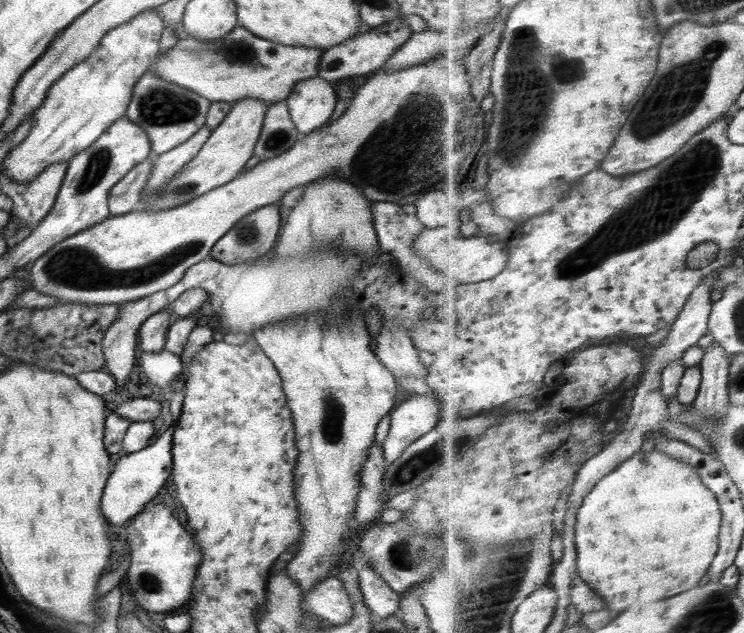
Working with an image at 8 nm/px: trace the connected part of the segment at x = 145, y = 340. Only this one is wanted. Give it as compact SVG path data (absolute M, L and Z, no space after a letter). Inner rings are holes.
M158 311L150 315L138 331L138 343L142 352L162 352L165 350L166 333L170 327L170 314L168 311Z

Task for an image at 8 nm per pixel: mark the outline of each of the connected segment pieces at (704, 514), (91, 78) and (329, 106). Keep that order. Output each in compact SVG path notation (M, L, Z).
M658 448L649 452L640 450L614 469L608 478L598 482L598 488L592 490L580 508L576 540L580 574L608 600L610 608L616 606L624 610L636 602L658 602L678 596L698 587L709 574L721 549L723 521L721 501L696 467Z
M152 7L142 11L131 21L122 23L122 25L118 25L104 33L102 40L100 40L98 47L92 54L88 55L84 61L76 63L70 70L66 70L50 86L42 105L32 114L30 119L32 127L29 136L26 136L26 139L19 146L10 150L10 153L3 161L3 172L12 181L26 183L37 178L38 174L42 173L42 170L58 162L70 161L76 154L83 152L96 142L114 121L125 116L126 109L135 90L135 84L146 71L152 68L152 65L160 55L159 42L164 29L164 19L160 17L158 7Z
M320 76L298 81L285 101L296 130L302 134L326 125L341 107L334 84Z

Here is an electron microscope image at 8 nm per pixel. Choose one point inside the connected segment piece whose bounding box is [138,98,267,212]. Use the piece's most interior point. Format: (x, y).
(231, 144)

